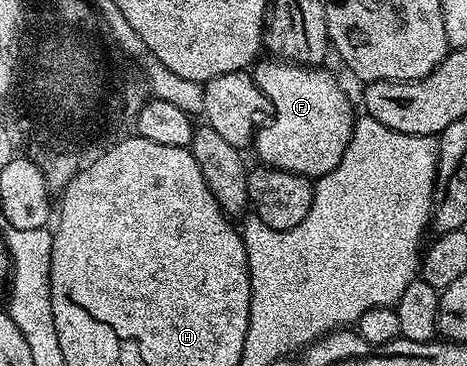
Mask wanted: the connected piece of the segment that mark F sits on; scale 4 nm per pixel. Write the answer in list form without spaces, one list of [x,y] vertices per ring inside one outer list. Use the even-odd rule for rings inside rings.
[[[278,59],[266,60],[260,60],[254,66],[253,76],[257,87],[263,92],[266,104],[275,114],[264,129],[262,126],[256,132],[253,150],[255,149],[256,155],[263,160],[260,162],[266,168],[289,171],[308,179],[324,177],[329,171],[333,171],[333,167],[337,167],[337,163],[341,163],[345,147],[349,147],[349,139],[355,130],[357,109],[355,113],[346,91],[339,86],[338,79],[327,70],[327,67],[292,65],[289,61]]]

